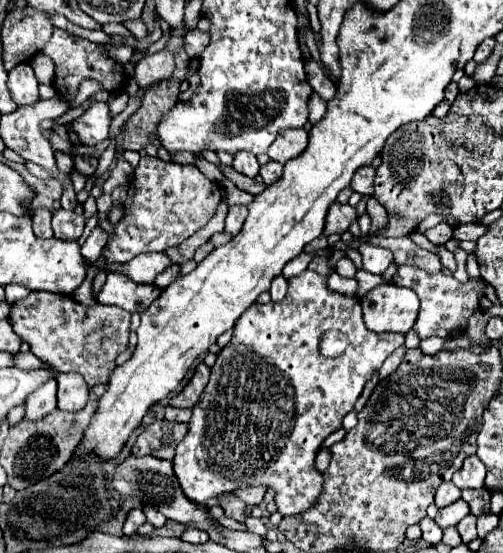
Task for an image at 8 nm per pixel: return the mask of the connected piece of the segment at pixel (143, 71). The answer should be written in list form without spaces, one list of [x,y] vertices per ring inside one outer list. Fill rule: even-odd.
[[[160,50],[160,52],[156,52],[152,56],[146,56],[146,58],[142,58],[138,62],[134,78],[138,80],[138,84],[142,88],[146,88],[146,86],[150,86],[150,84],[154,84],[154,82],[158,82],[162,78],[168,78],[172,74],[172,70],[174,70],[172,52]]]

